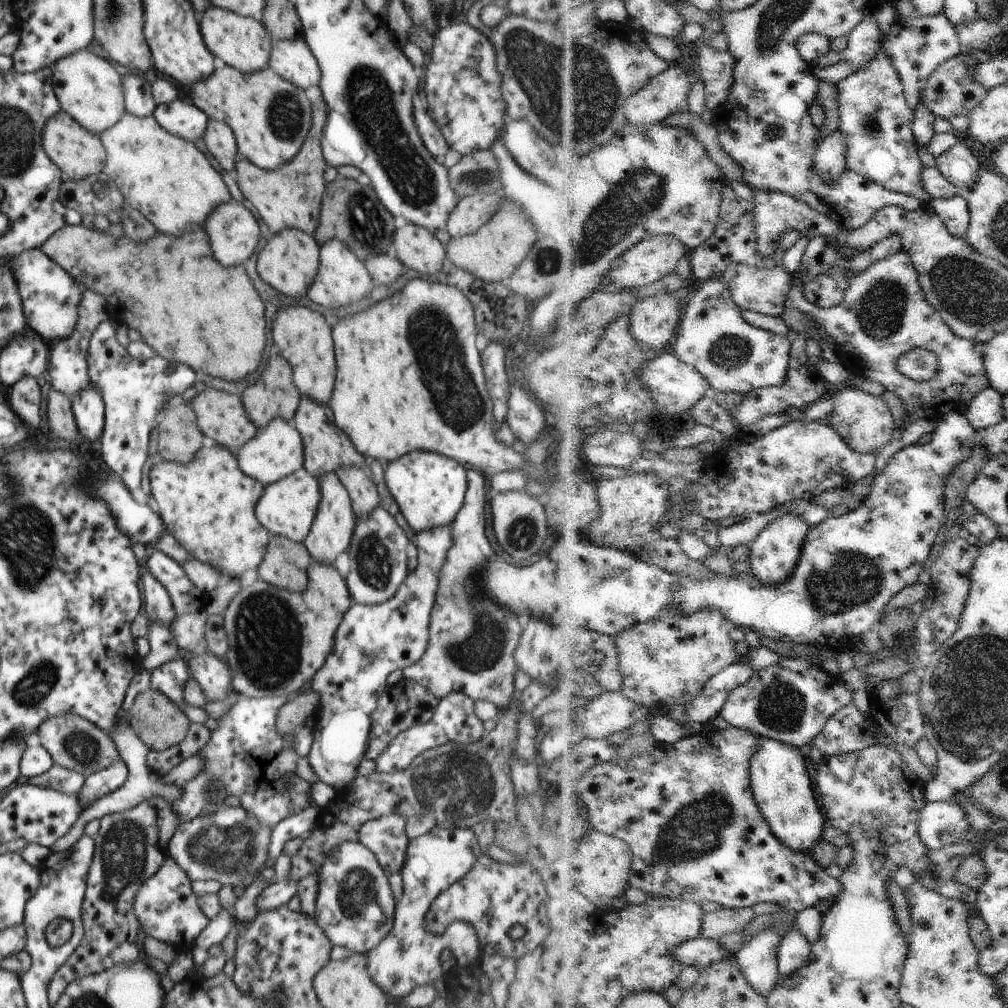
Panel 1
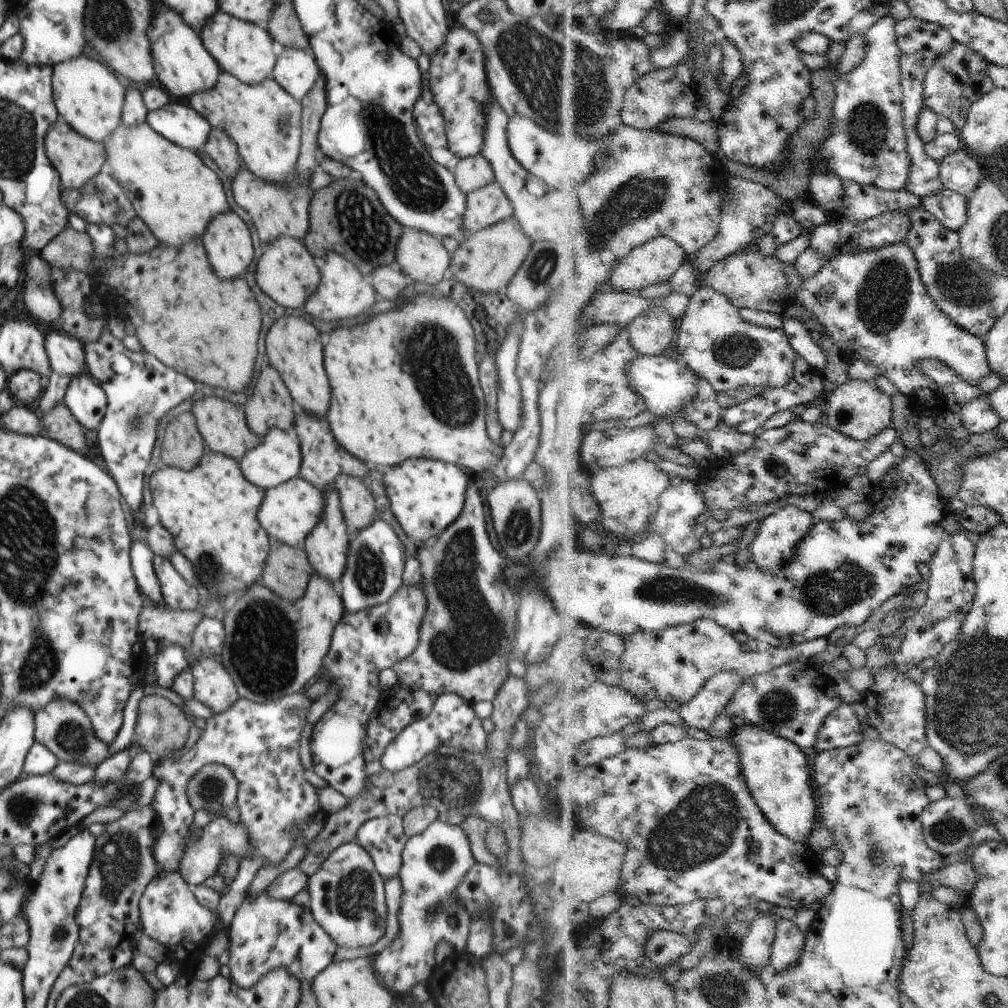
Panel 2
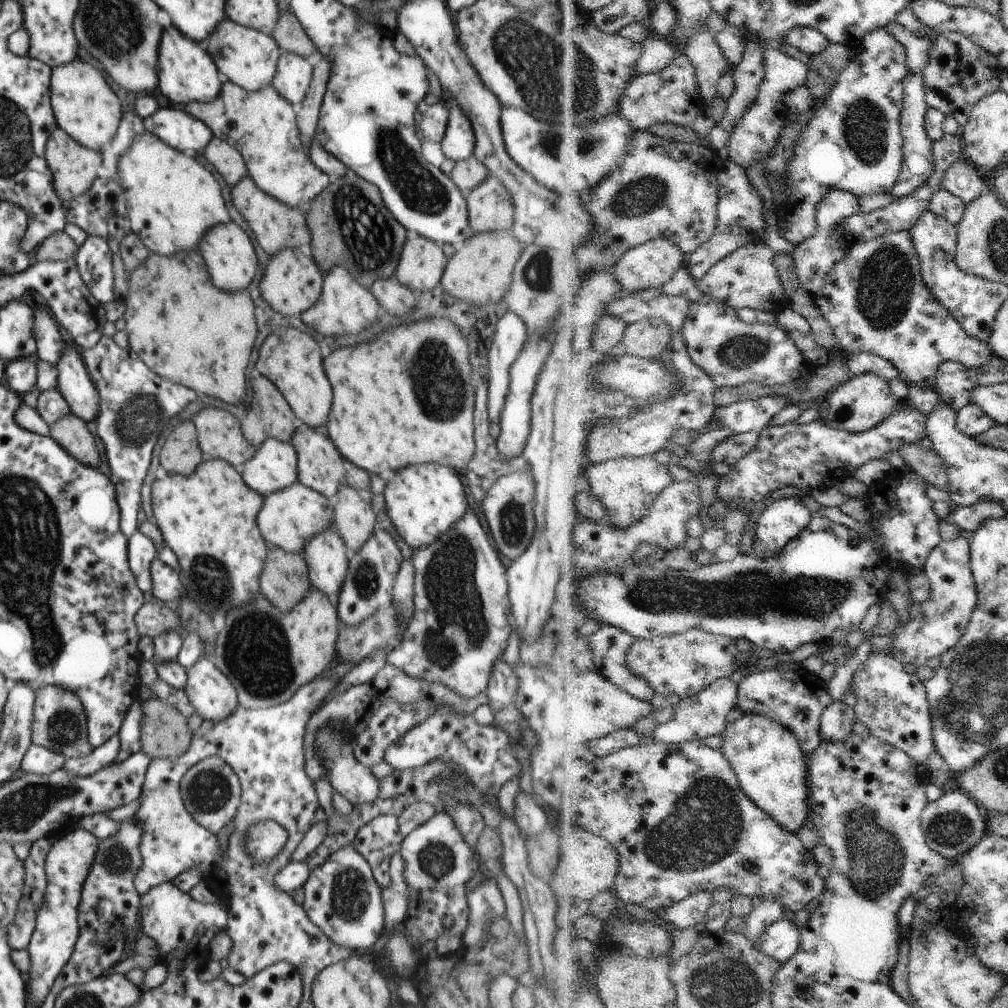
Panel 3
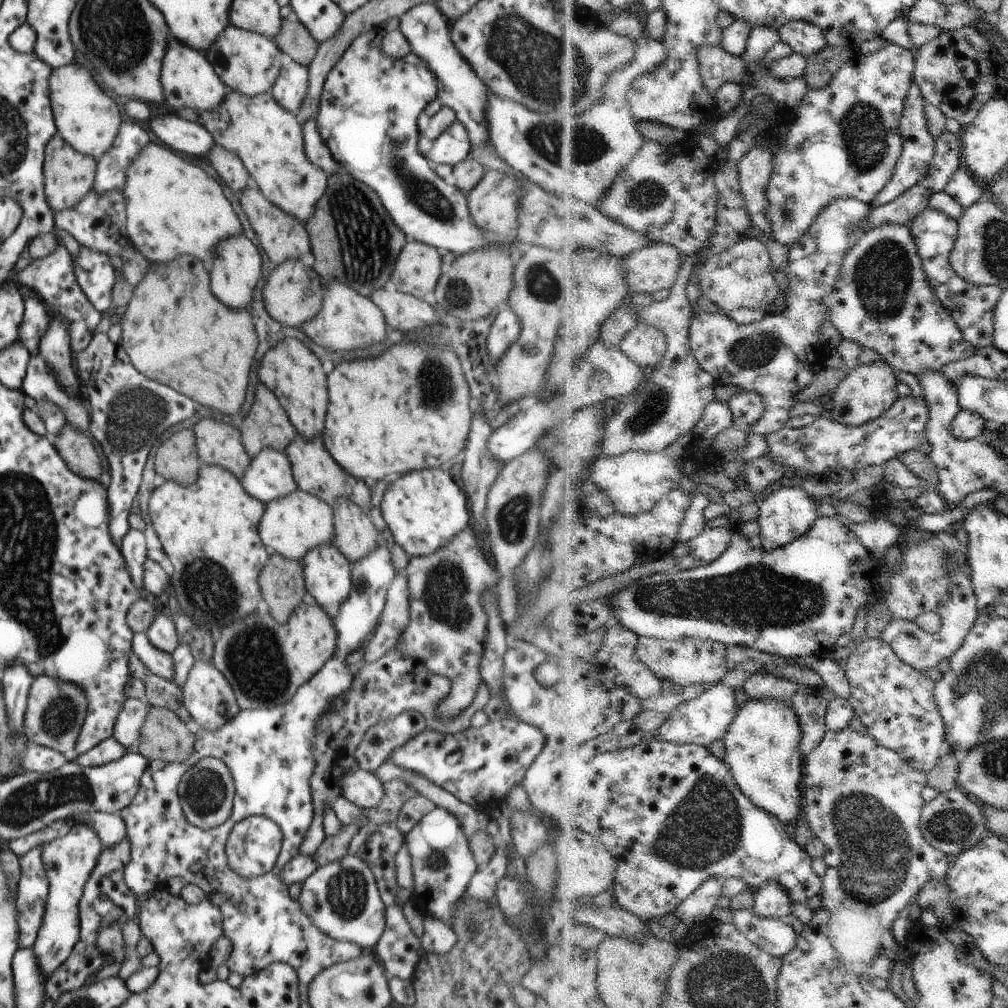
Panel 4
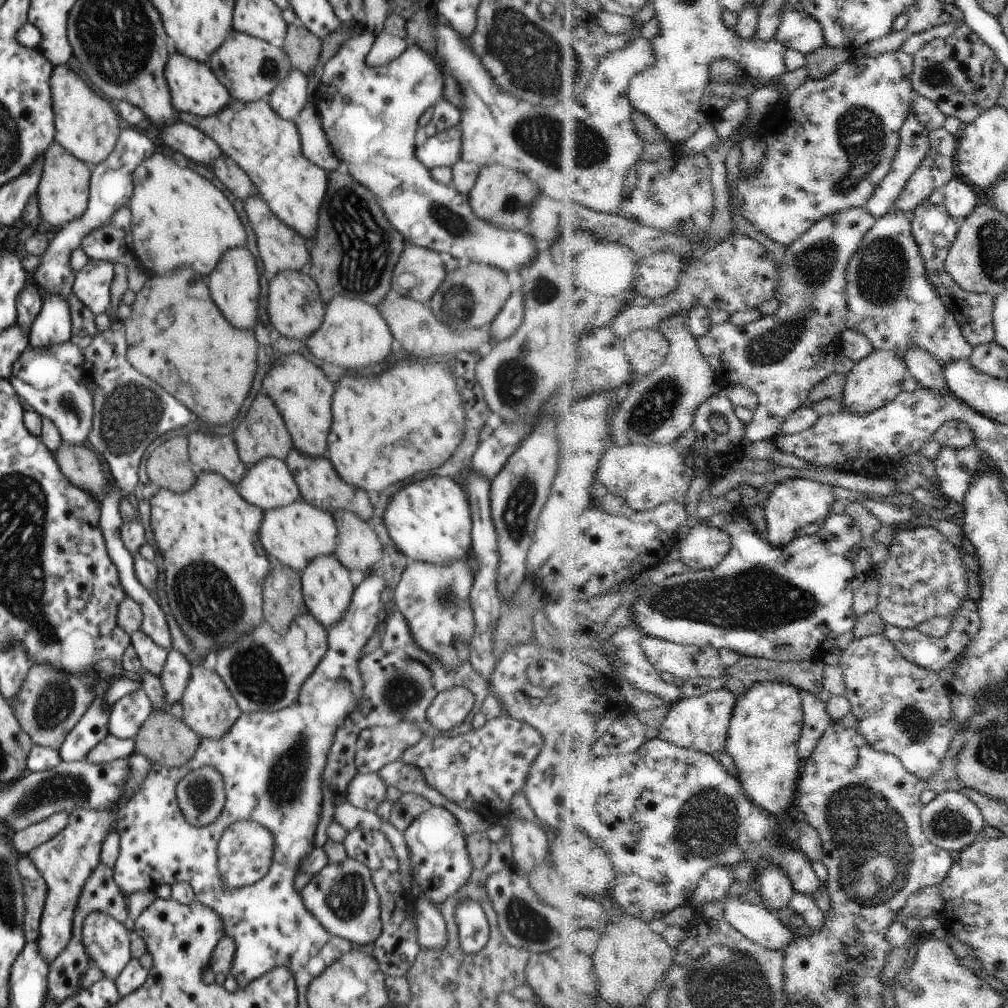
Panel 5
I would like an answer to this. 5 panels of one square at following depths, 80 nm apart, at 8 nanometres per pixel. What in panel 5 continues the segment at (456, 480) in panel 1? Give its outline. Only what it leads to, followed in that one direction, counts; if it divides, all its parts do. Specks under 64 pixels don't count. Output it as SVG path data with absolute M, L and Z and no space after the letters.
M433 475L399 488L385 506L383 523L393 544L412 562L449 564L470 555L471 520L467 498L449 477Z

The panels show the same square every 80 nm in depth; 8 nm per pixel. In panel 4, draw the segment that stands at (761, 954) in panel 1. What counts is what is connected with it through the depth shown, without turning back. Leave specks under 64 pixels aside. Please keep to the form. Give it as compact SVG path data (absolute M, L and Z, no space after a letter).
M777 882L767 883L754 894L755 910L762 918L779 919L793 914L793 905L788 891Z

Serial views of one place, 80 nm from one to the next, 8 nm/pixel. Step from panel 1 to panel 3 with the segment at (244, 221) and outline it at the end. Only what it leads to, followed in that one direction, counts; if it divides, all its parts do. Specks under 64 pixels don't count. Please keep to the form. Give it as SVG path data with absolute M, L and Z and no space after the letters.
M225 222L225 224L217 224L217 226L209 228L199 242L199 252L205 260L209 278L213 280L213 284L217 288L235 292L235 290L243 290L249 284L249 280L253 279L257 256L249 238L235 222Z

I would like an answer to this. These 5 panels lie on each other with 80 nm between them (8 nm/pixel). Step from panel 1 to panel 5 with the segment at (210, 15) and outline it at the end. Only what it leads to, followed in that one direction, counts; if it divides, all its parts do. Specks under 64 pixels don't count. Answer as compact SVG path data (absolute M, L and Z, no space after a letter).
M231 30L224 41L208 56L208 67L227 89L231 99L248 103L267 98L277 83L291 69L286 54L277 43L268 43L260 38Z

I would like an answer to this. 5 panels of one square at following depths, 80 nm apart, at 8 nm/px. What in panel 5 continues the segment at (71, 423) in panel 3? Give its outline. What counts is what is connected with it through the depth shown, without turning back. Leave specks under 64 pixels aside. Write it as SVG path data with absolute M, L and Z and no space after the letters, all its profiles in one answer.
M60 440L54 452L54 459L71 486L81 488L95 498L104 489L108 477L103 463L87 446L68 445Z

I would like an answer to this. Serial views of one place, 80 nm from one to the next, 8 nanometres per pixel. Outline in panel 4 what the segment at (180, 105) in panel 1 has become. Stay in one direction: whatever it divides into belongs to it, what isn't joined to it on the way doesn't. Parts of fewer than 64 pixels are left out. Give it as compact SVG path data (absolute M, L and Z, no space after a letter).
M175 113L155 116L149 122L149 130L161 144L185 156L207 156L214 146L214 141L205 128L183 120Z

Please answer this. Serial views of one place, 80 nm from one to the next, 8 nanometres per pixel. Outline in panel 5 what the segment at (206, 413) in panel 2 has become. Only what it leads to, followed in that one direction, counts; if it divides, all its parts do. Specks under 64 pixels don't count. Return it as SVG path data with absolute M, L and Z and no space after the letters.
M191 432L188 440L188 455L196 472L199 470L209 473L219 472L229 482L235 482L235 485L245 476L247 470L247 466L243 464L238 455L236 442L230 434L220 433L213 436L212 433Z

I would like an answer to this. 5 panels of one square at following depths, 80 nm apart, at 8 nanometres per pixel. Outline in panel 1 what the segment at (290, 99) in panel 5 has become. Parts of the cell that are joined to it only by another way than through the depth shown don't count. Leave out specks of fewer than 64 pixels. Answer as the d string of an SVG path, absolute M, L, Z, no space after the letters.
M301 36L273 41L267 66L294 87L303 90L317 85L320 79L317 61Z

